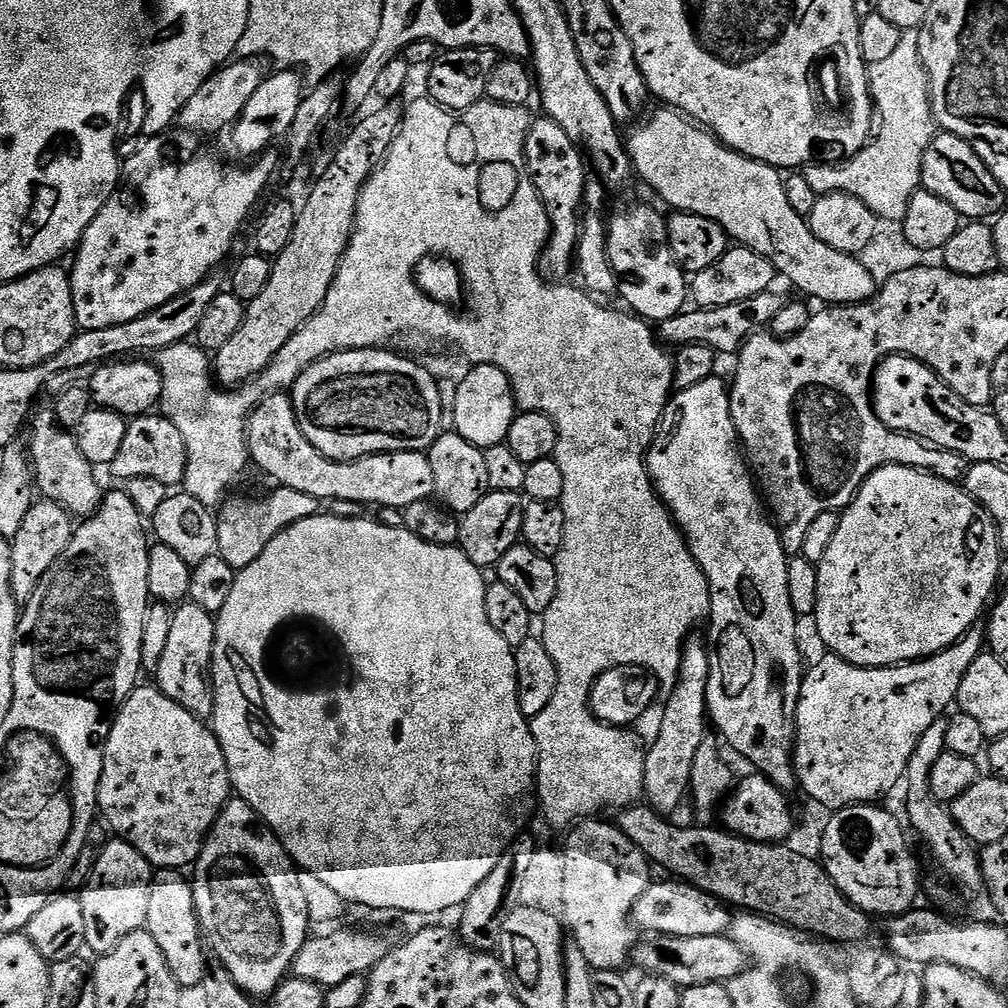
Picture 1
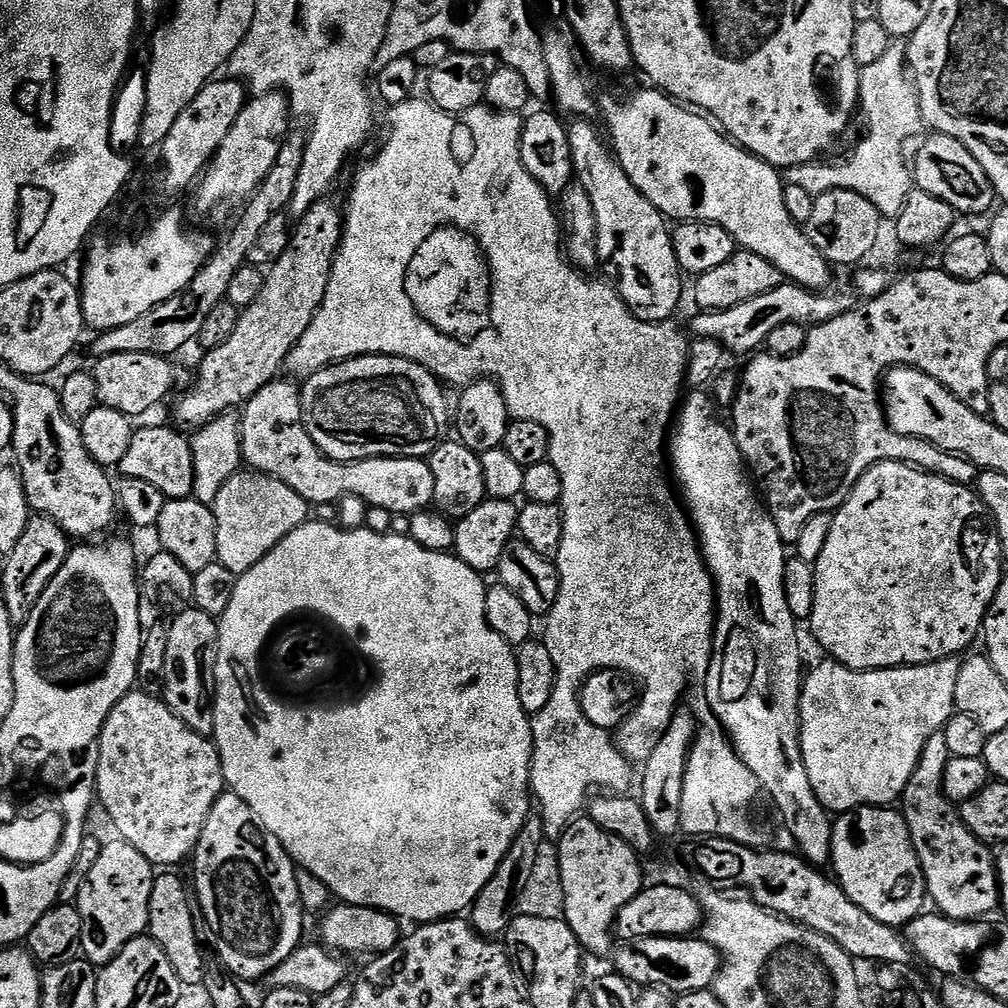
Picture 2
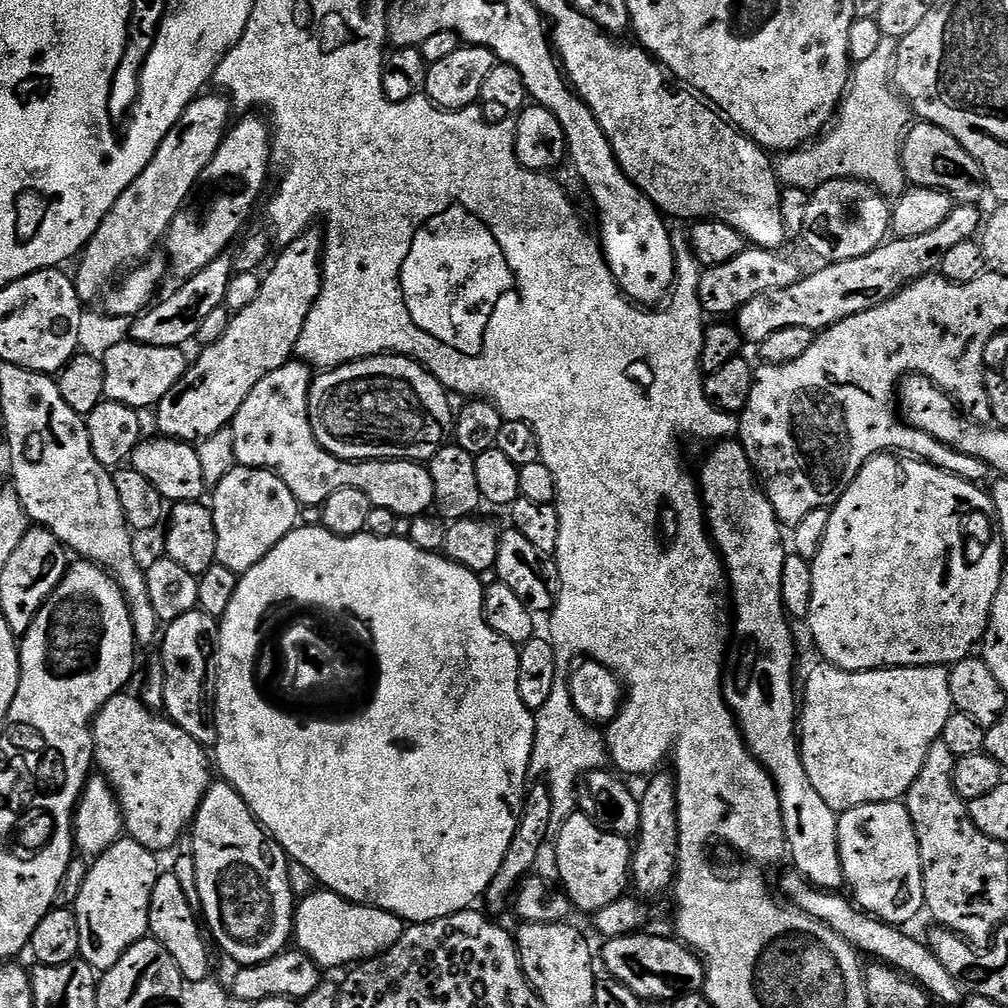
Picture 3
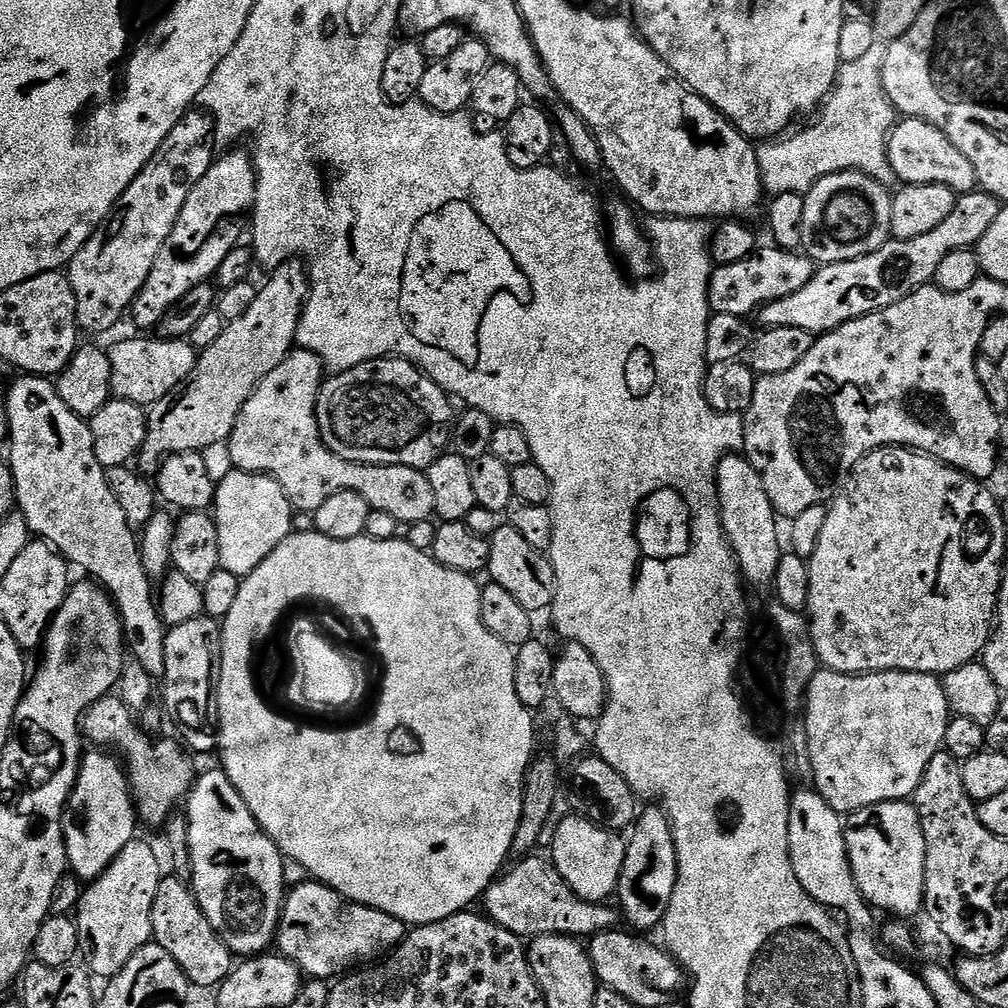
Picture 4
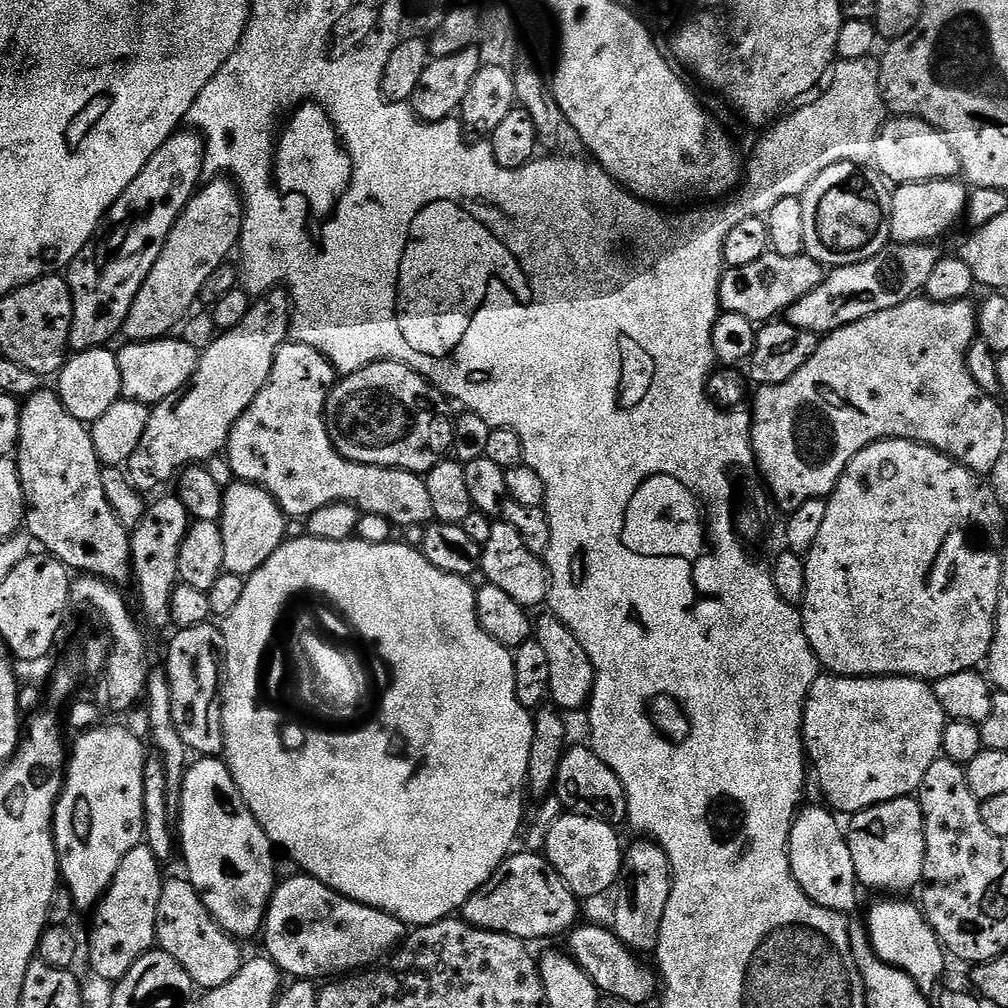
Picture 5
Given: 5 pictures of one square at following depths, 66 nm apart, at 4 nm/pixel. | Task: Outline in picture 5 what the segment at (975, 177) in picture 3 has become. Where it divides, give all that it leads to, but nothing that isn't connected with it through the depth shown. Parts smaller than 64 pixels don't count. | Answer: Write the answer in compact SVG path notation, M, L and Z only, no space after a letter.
M892 118L885 123L884 127L880 129L880 137L876 139L876 154L874 157L875 167L878 169L881 176L885 180L891 182L893 185L899 186L902 184L922 184L926 180L950 180L961 175L962 169L960 167L960 159L954 150L954 146L948 141L947 132L939 132L933 124L928 124L925 120L918 120L915 118Z

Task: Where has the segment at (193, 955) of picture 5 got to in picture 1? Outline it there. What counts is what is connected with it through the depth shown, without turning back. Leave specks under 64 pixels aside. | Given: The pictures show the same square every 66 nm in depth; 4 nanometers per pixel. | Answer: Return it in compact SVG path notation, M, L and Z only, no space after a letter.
M160 870L155 873L150 890L150 910L146 931L158 942L170 974L180 983L181 989L200 988L208 970L206 940L200 930L200 919L189 877L180 870Z

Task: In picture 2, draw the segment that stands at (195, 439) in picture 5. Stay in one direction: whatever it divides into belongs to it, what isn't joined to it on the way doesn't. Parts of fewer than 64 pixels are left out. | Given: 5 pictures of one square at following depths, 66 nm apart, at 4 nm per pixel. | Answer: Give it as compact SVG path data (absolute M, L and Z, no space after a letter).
M328 198L316 201L299 217L297 224L300 225L295 225L291 245L282 258L267 269L258 298L241 311L234 334L230 334L222 346L209 348L203 353L200 377L176 404L177 425L185 424L180 426L188 430L203 428L216 417L247 404L262 386L281 375L290 350L294 350L298 338L306 334L306 326L310 326L318 306L322 306L322 298L326 298L332 263L340 250L344 221L341 209L336 209L330 201Z

